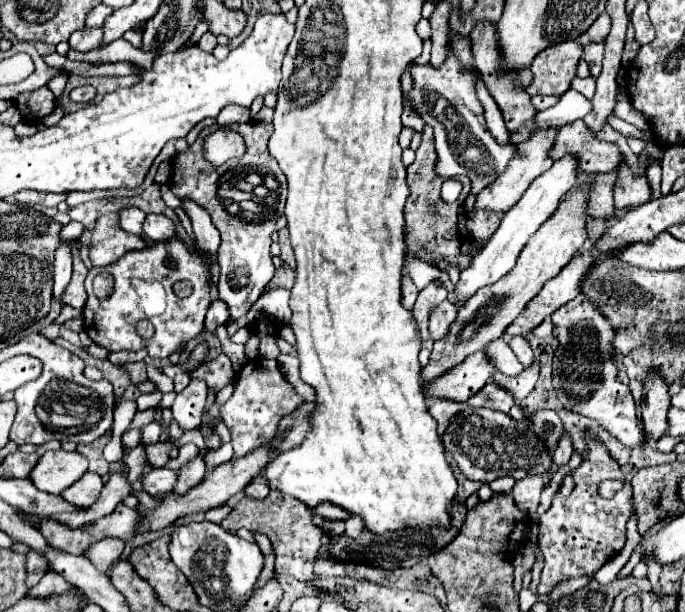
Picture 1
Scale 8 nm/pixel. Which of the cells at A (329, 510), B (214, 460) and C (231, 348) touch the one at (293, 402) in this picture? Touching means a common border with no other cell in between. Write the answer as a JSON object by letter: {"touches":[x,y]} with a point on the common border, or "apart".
{"A":"apart","B":{"touches":[233,448]},"C":{"touches":[242,365]}}

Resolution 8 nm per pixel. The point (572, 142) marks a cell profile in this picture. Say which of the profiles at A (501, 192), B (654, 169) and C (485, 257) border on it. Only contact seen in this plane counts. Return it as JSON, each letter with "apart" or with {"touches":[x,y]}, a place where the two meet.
{"A":{"touches":[552,146]},"B":"apart","C":{"touches":[576,159]}}

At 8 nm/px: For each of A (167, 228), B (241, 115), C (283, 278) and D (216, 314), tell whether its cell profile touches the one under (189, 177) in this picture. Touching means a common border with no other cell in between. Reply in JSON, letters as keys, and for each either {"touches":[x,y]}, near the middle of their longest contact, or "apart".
{"A":"apart","B":{"touches":[240,123]},"C":{"touches":[269,280]},"D":{"touches":[227,307]}}

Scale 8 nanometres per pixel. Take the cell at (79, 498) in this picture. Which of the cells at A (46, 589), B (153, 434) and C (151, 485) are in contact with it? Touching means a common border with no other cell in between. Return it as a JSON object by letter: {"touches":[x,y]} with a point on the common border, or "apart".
{"A":"apart","B":"apart","C":"apart"}

